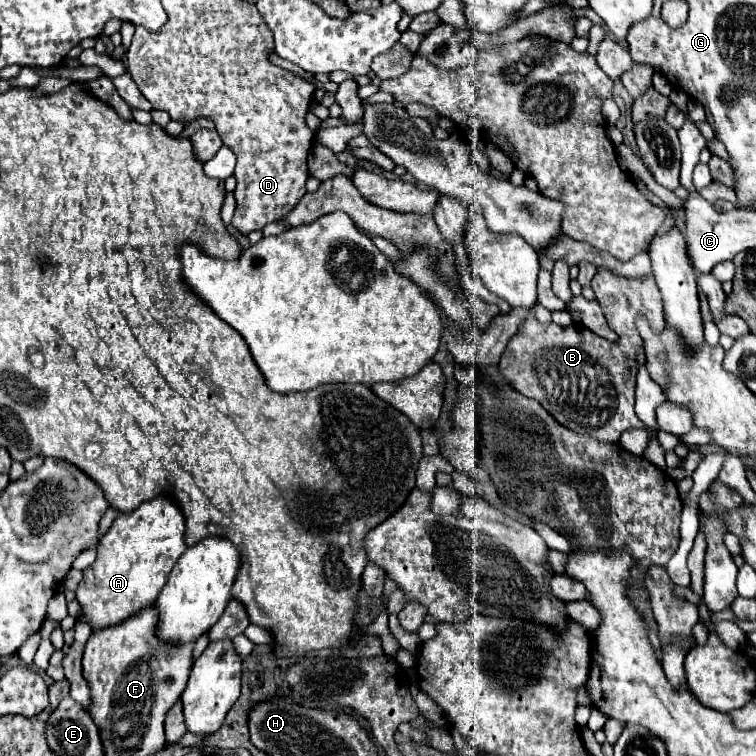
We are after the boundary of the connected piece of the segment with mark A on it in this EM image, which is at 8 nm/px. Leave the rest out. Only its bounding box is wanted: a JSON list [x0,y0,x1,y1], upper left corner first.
[76,494,186,630]

